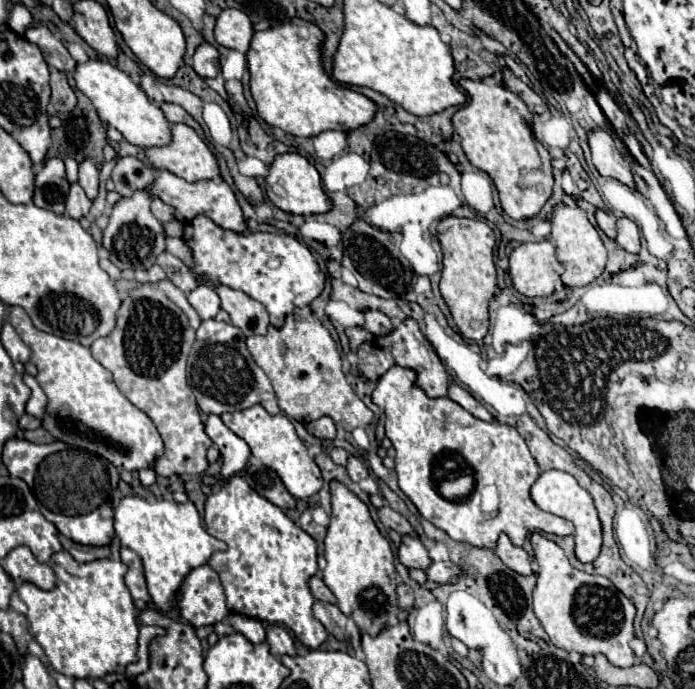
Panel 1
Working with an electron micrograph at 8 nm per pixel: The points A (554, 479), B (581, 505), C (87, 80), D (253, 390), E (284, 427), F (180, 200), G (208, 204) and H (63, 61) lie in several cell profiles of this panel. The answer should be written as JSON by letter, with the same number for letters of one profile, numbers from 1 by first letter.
{"A":1,"B":1,"C":2,"D":3,"E":4,"F":5,"G":5,"H":6}

